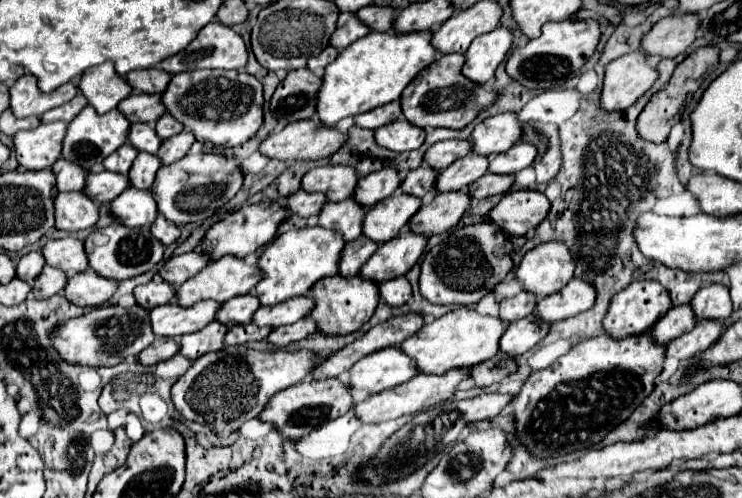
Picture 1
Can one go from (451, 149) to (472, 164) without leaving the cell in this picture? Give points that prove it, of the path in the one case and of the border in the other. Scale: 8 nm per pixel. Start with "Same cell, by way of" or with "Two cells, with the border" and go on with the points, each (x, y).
Two cells, with the border (440, 172), (443, 169), (447, 169), (457, 159), (462, 159), (473, 152)

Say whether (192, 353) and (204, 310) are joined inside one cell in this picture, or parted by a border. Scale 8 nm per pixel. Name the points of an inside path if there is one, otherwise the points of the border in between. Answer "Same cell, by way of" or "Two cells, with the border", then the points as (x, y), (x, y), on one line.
Two cells, with the border (178, 340), (183, 335), (200, 331), (203, 327), (216, 320)

